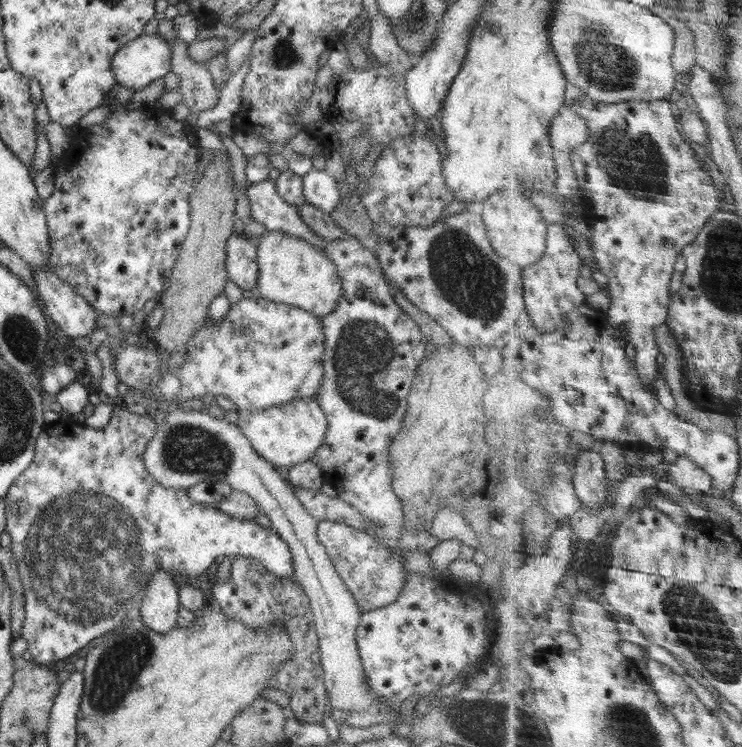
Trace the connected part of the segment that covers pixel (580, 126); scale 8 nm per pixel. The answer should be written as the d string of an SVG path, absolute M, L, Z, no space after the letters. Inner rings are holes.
M565 107L561 116L552 124L551 138L555 149L573 153L574 150L589 142L591 129L576 110Z

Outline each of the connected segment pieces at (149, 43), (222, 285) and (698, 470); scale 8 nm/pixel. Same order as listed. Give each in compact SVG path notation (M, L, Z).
M159 34L146 35L120 47L112 58L112 73L118 84L140 91L157 78L171 73L172 47Z
M209 150L214 155L215 160L208 164L204 177L200 182L196 182L196 188L190 196L190 216L191 225L185 242L182 244L178 262L174 264L172 274L169 275L169 280L158 297L158 305L164 309L162 322L159 327L154 330L151 335L153 342L156 342L160 349L168 350L168 352L184 349L184 346L196 336L200 326L204 324L204 320L209 316L210 302L225 294L226 288L226 242L233 234L235 225L238 223L236 218L236 196L233 192L232 181L229 176L232 176L232 166L230 164L230 156L224 150Z
M678 456L667 465L669 480L689 494L715 492L715 478L689 456Z

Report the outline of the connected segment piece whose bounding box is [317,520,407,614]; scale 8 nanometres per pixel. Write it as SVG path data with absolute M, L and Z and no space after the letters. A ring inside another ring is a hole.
M319 521L317 537L324 545L332 565L336 567L338 575L342 578L345 587L350 590L362 614L391 604L398 599L407 576L402 554L388 552L386 544L380 544L378 540L374 540L366 530L341 522Z

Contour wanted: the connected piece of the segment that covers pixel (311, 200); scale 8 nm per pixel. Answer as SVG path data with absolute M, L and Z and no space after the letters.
M310 170L302 177L303 194L308 204L331 213L340 202L339 185L326 171Z

